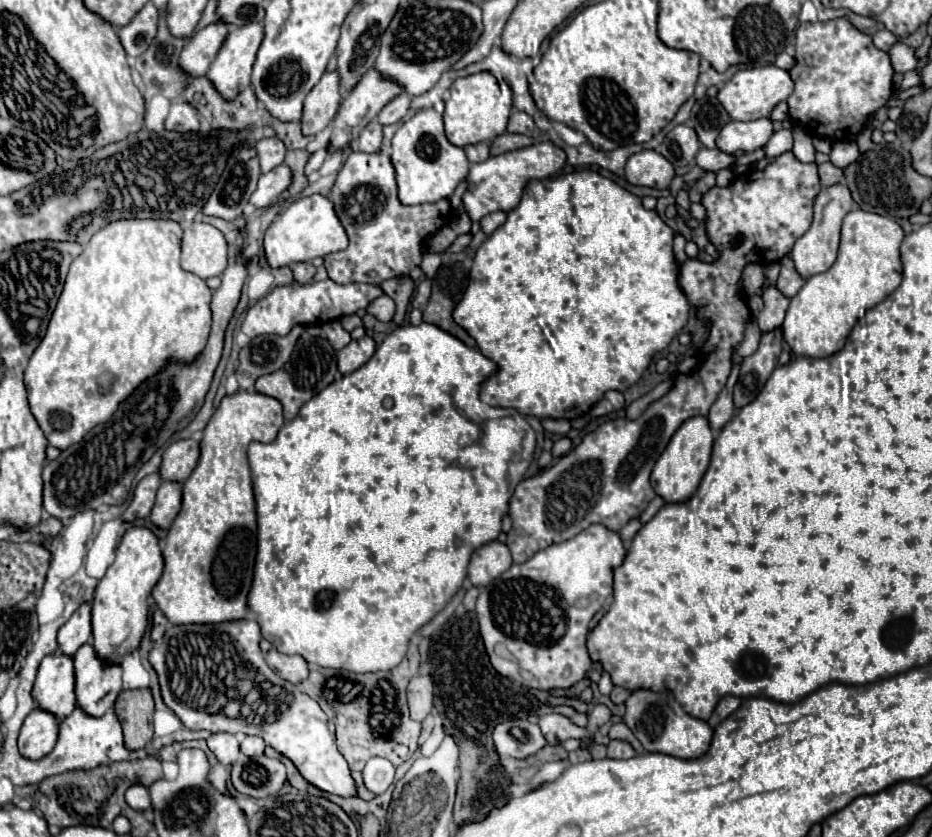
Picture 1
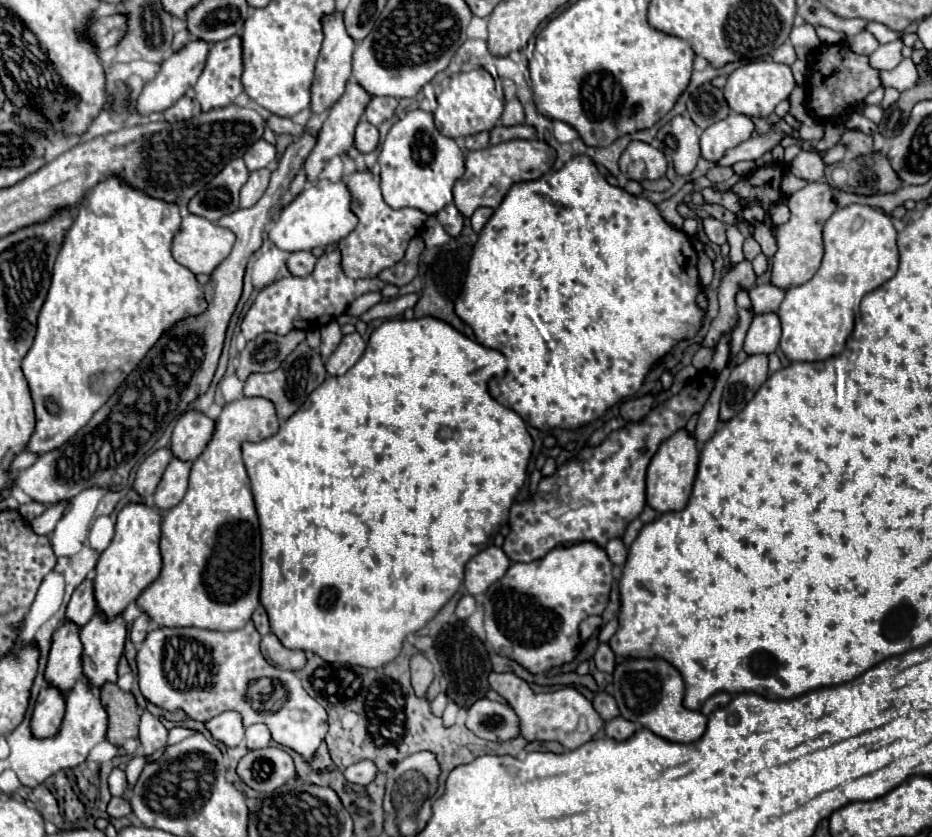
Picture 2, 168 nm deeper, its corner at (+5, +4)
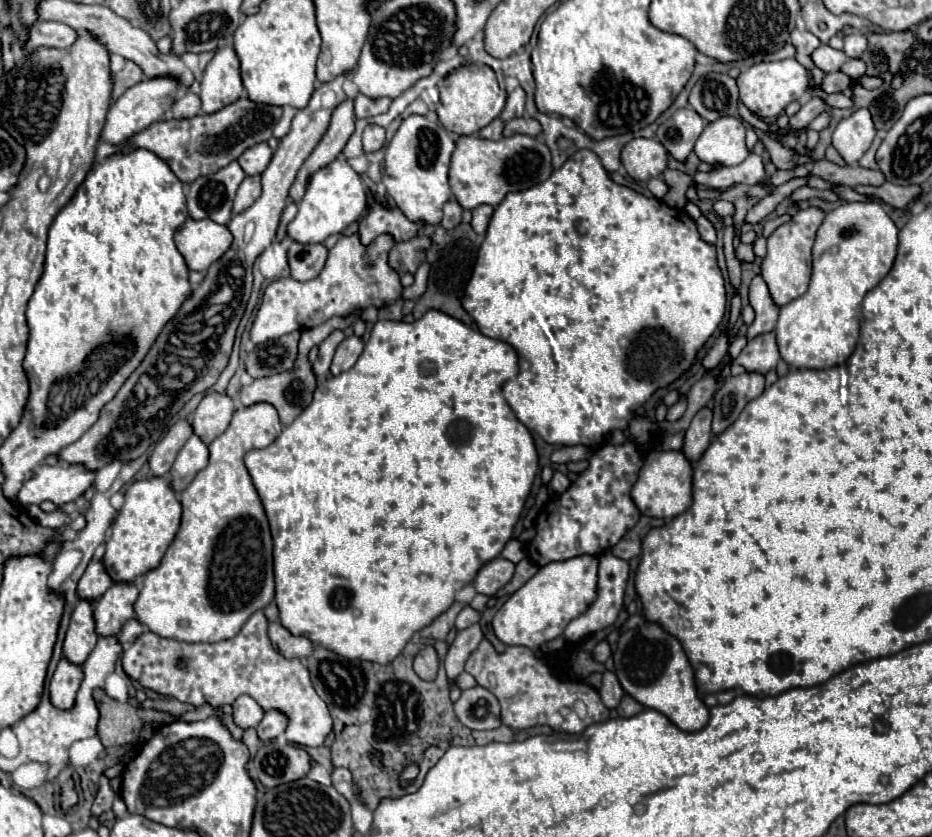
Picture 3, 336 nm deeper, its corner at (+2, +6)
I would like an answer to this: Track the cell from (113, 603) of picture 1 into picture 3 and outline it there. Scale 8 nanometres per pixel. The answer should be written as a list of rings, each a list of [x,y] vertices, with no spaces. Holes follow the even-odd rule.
[[[149,478],[133,482],[125,492],[125,504],[117,514],[117,520],[111,526],[111,536],[105,544],[103,564],[113,576],[113,582],[135,582],[145,572],[151,572],[159,566],[167,546],[175,538],[181,520],[181,504],[171,490],[169,480]]]

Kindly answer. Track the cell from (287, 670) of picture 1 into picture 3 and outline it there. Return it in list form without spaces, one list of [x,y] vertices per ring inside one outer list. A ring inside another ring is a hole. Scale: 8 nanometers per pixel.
[[[279,622],[269,624],[269,640],[285,658],[307,658],[313,652],[313,644],[307,638],[289,634]]]

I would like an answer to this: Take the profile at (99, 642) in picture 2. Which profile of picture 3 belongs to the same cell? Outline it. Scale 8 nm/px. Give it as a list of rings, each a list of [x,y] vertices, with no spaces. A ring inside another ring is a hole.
[[[135,582],[113,584],[101,600],[95,602],[95,630],[99,636],[117,636],[127,620],[135,616],[133,604],[137,600],[139,588]]]

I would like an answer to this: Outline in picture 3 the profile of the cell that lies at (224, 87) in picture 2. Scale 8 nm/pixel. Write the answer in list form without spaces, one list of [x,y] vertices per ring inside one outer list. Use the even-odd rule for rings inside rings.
[[[221,46],[215,50],[215,56],[207,64],[201,80],[201,110],[205,114],[217,112],[219,108],[235,102],[245,94],[241,74],[239,74],[239,58],[233,46]]]

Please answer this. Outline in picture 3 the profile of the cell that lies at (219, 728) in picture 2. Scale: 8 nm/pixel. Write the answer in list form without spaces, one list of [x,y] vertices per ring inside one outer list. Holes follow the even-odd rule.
[[[239,696],[239,700],[235,700],[233,720],[239,728],[243,728],[243,730],[255,728],[261,718],[263,718],[263,710],[255,704],[255,700],[251,700],[249,696]]]

